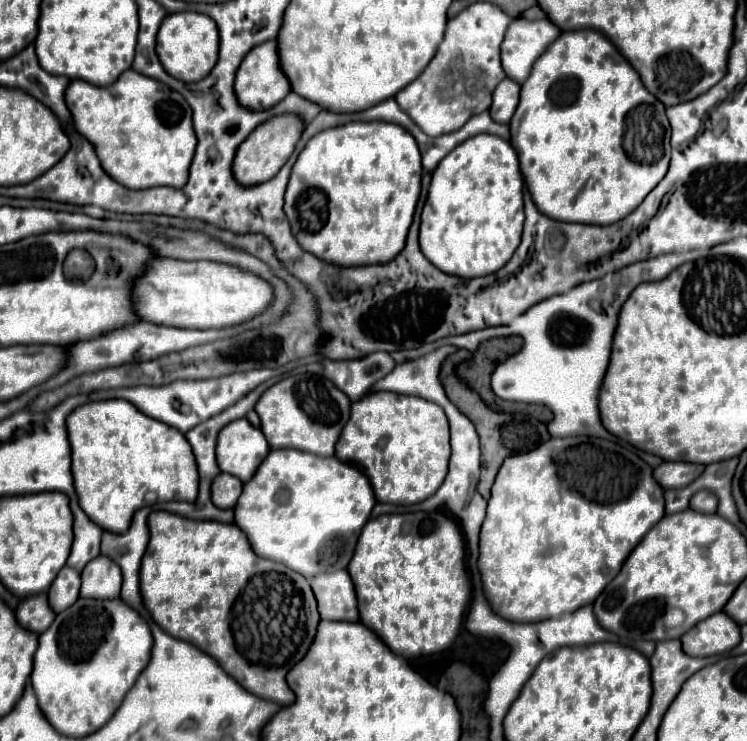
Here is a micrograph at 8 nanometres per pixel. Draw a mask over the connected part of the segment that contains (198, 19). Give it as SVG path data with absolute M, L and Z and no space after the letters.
M200 12L168 14L158 30L156 54L170 76L182 82L198 82L210 74L218 60L218 26L210 16Z

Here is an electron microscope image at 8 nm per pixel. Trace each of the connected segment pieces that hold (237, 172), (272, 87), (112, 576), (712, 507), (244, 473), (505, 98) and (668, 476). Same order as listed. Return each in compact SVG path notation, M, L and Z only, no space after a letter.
M284 112L278 116L272 116L270 120L262 122L238 148L236 158L234 158L234 176L240 184L260 184L264 180L270 180L290 158L290 154L294 152L296 142L300 140L302 132L304 132L306 122L302 120L302 116L296 116L292 112Z
M268 40L258 44L256 48L252 48L240 68L236 70L236 84L234 84L238 102L242 102L242 106L258 110L258 108L270 108L274 106L278 100L282 100L288 92L290 92L290 80L286 78L282 66L280 66L280 56L278 56L278 40Z
M96 556L82 570L80 596L94 598L118 598L118 588L122 584L122 570L108 556Z
M700 490L692 496L690 500L690 508L696 510L696 512L706 512L706 514L712 514L718 510L718 498L714 496L714 492L710 490Z
M246 418L234 420L218 434L216 460L222 472L238 476L248 482L258 464L268 456L270 446L260 428L254 428Z
M504 78L492 94L492 106L490 106L492 120L508 124L514 114L514 108L518 106L518 96L520 96L520 84L510 78Z
M662 462L654 470L654 478L664 488L684 488L694 478L698 478L704 472L706 466L698 464L686 464L686 462Z

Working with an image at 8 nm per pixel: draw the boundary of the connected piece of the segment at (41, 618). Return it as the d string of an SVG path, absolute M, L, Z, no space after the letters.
M38 594L38 596L28 596L26 600L20 602L20 606L16 608L16 618L20 622L20 626L42 634L54 620L54 610L50 608L46 594Z

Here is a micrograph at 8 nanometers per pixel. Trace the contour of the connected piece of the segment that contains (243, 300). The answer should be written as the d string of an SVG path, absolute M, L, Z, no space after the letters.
M162 258L138 278L134 292L142 320L178 328L228 328L266 312L274 302L274 288L260 276L222 262L184 262Z

